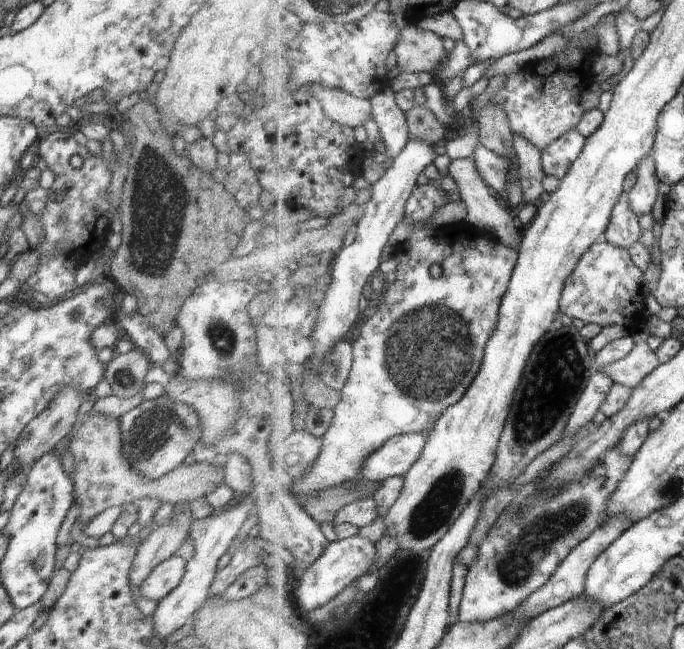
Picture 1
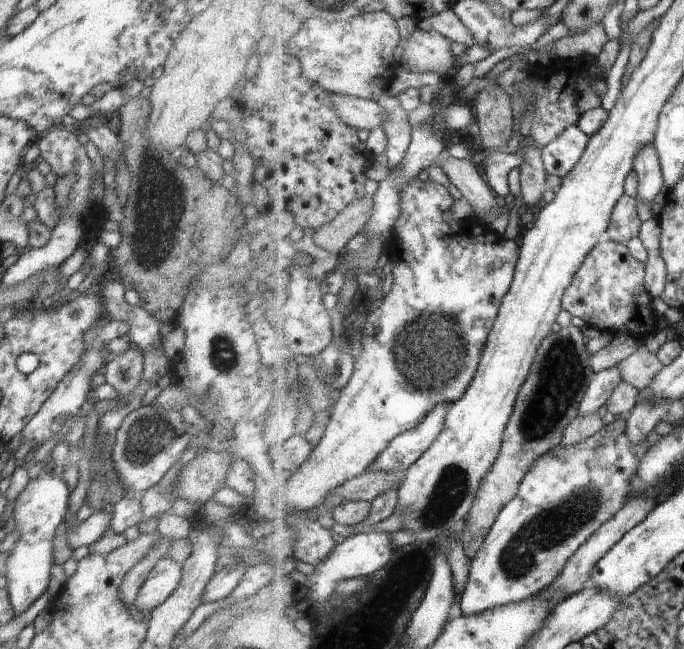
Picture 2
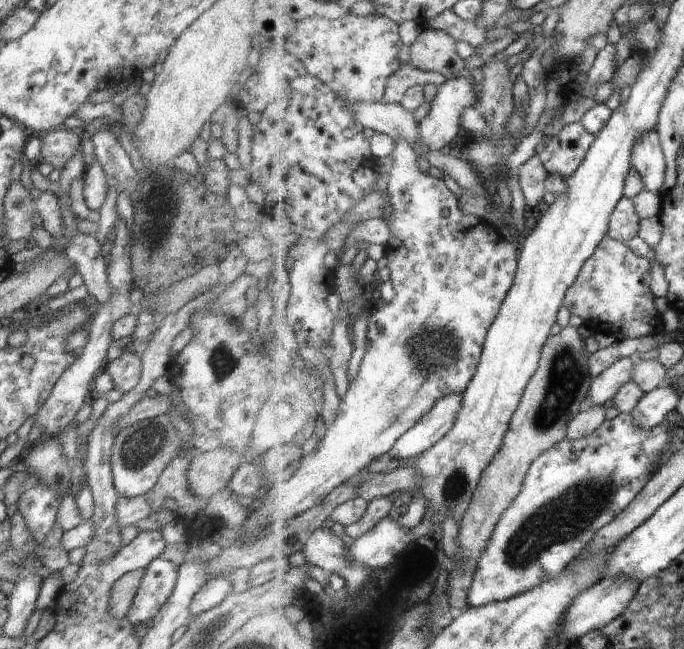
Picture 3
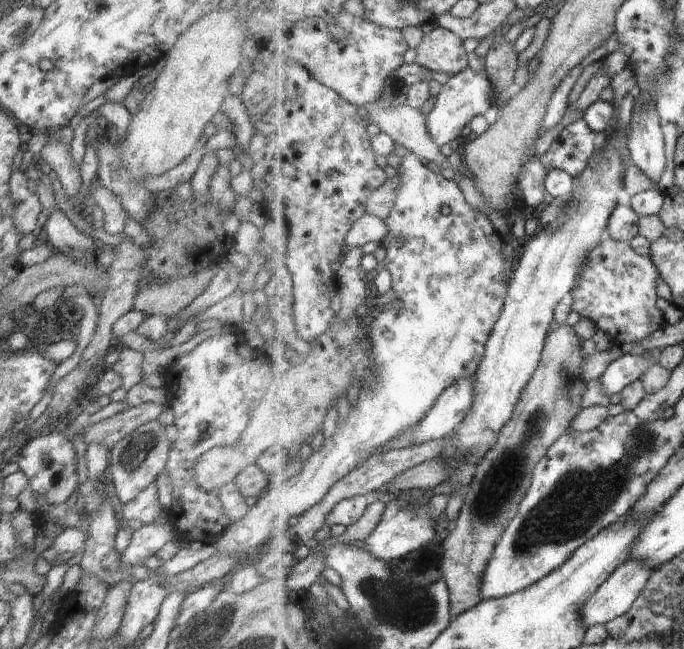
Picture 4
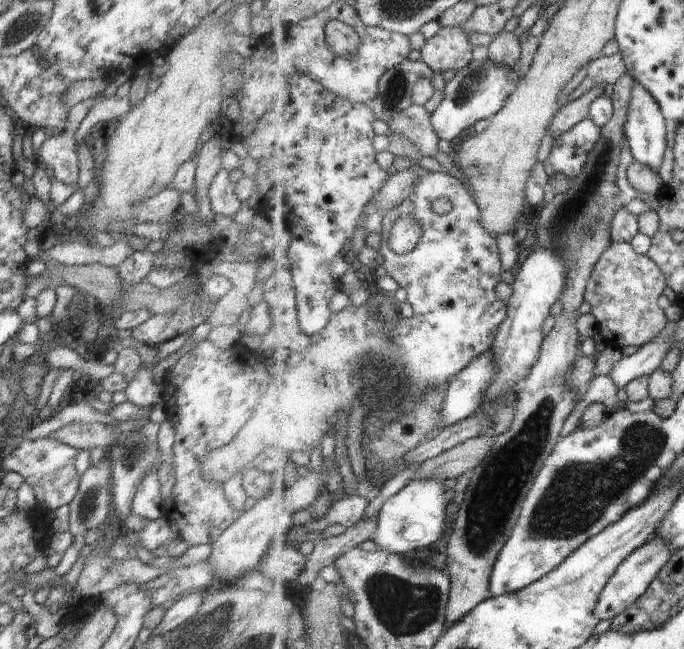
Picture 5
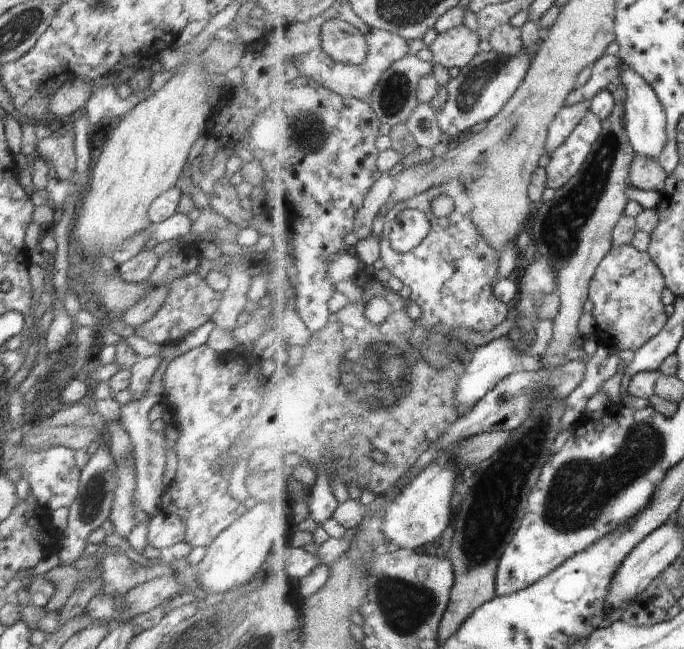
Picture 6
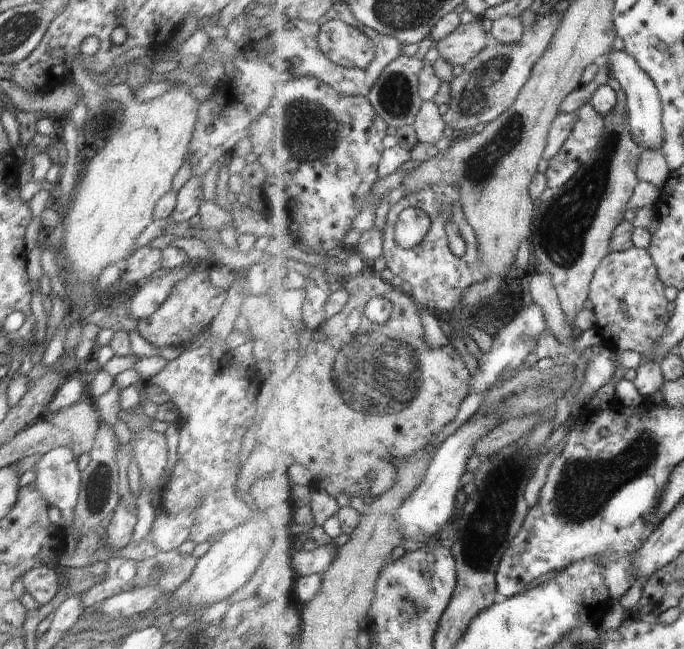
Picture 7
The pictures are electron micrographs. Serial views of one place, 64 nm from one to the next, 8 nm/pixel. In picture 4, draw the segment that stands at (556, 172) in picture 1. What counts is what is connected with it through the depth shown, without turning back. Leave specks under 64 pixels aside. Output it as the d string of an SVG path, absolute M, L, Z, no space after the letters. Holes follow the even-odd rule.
M582 118L568 125L540 159L548 170L565 170L578 178L591 164L603 135Z

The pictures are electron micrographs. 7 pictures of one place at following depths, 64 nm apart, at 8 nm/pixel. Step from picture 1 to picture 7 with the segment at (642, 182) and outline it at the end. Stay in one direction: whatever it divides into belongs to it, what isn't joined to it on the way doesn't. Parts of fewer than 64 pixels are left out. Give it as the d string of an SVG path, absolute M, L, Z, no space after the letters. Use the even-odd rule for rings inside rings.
M626 48L623 50L612 49L609 56L609 65L611 74L626 89L629 111L631 116L631 125L635 134L635 139L649 148L662 148L664 144L665 126L664 126L664 107L658 85L653 81L652 76L645 71L636 56L627 53Z

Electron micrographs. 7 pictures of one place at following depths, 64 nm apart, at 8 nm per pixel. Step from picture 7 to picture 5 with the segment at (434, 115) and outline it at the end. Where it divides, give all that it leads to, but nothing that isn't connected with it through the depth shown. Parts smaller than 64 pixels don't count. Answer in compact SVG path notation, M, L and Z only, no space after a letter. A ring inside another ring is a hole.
M412 105L407 111L396 114L397 118L388 122L390 133L396 132L404 135L410 140L413 146L415 146L422 155L434 155L440 148L440 135L434 128L433 114L428 112L428 108L424 105Z

